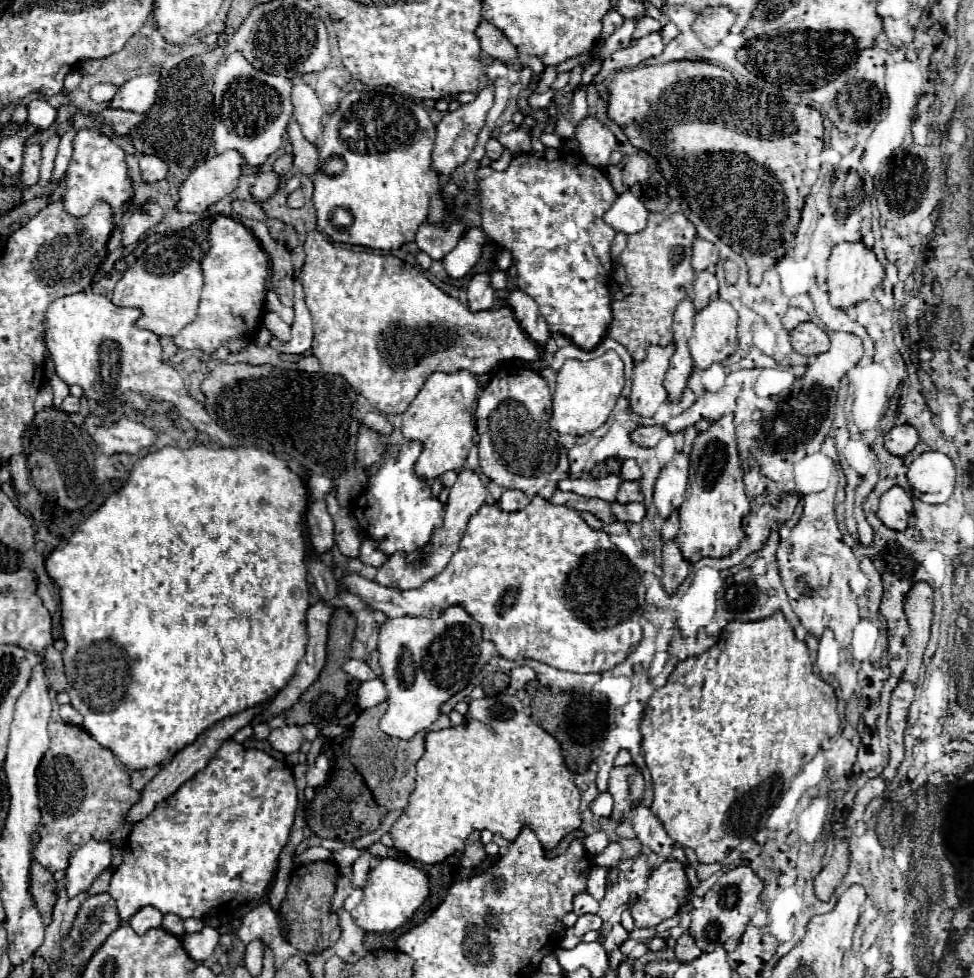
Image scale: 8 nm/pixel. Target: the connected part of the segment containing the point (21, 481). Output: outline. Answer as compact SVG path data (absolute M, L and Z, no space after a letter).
M25 454L11 456L7 466L11 470L11 476L13 476L17 492L27 492L29 490L29 482L27 482L27 458L25 458Z

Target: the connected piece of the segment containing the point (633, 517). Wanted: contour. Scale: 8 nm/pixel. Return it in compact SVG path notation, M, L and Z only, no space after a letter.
M613 502L611 510L619 522L641 522L645 516L645 506L641 502L631 502L631 504Z

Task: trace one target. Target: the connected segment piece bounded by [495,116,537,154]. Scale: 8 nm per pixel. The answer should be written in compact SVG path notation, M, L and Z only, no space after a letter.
M525 118L521 130L513 130L509 134L497 134L495 138L501 140L513 154L521 154L521 152L531 152L531 138L529 138L529 130L537 124L535 118Z

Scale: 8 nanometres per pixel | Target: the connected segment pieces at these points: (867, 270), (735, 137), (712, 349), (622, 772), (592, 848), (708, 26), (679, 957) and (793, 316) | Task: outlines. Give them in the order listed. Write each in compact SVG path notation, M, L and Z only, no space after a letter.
M845 242L833 248L833 254L829 258L829 270L827 270L827 284L829 284L829 300L835 308L847 310L853 304L859 304L863 300L869 300L873 296L873 290L883 280L885 272L881 264L877 262L875 254L865 248L861 242Z
M667 62L667 64L649 64L649 66L635 66L635 68L627 68L627 70L619 70L615 72L613 80L607 84L609 90L609 106L607 106L607 116L619 124L627 136L627 140L651 154L651 158L655 158L659 162L659 170L663 174L663 178L681 192L681 196L687 200L687 206L701 218L705 220L705 224L727 244L733 248L733 252L737 252L739 256L745 258L747 268L749 268L749 284L761 284L761 276L767 268L771 268L777 260L781 260L787 250L791 248L793 240L795 240L795 232L799 226L799 218L801 218L801 210L805 204L807 194L811 192L817 174L819 174L819 154L823 150L823 118L821 114L811 108L811 106L801 106L801 104L791 104L785 102L783 98L771 96L767 92L761 92L757 88L751 88L747 84L739 84L731 72L709 64L709 62Z
M719 298L695 314L693 336L689 338L695 368L709 368L739 348L737 322L739 316L733 306Z
M635 764L613 766L609 774L607 792L613 796L613 812L611 820L623 822L631 816L631 810L641 804L645 794L645 780L641 770Z
M595 832L595 834L587 834L587 836L583 836L583 846L585 846L587 854L591 854L591 856L603 852L607 844L609 844L609 840L607 840L605 832Z
M707 6L705 10L699 12L691 28L707 48L713 48L729 34L729 28L733 26L733 22L735 22L735 14L731 12L731 8Z
M685 934L685 936L681 936L677 940L677 946L675 946L675 960L677 962L691 962L691 960L695 960L699 956L701 956L701 950L697 948L697 944L695 944L695 940L691 936Z
M789 308L787 314L783 316L783 328L787 332L791 332L793 328L797 328L799 324L803 324L807 320L809 320L809 314L805 310L801 310L801 308Z

